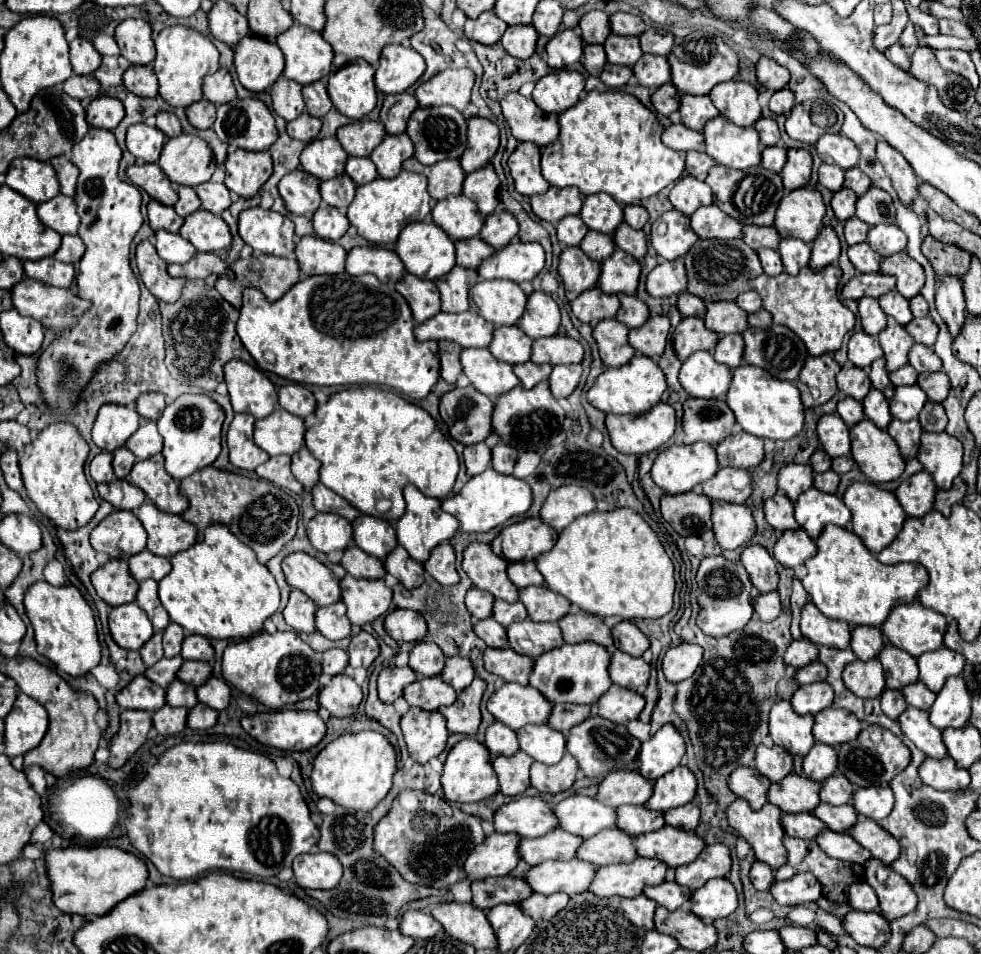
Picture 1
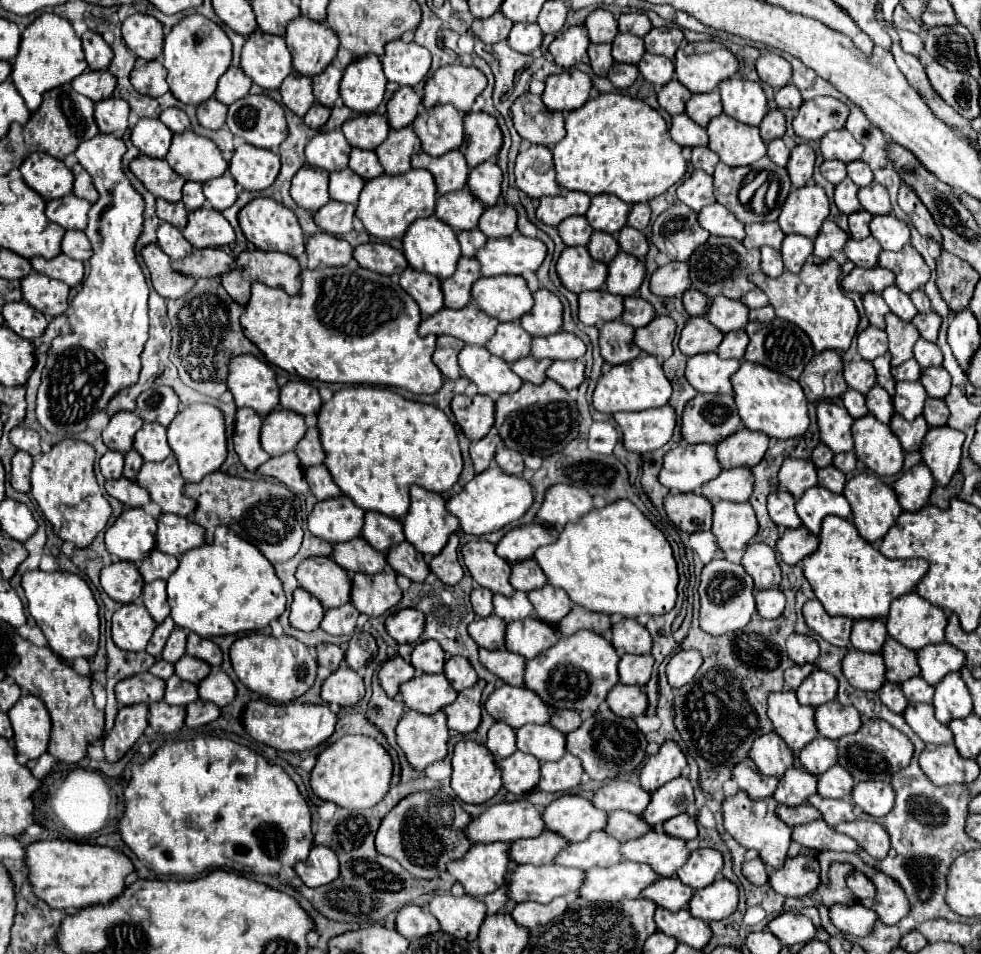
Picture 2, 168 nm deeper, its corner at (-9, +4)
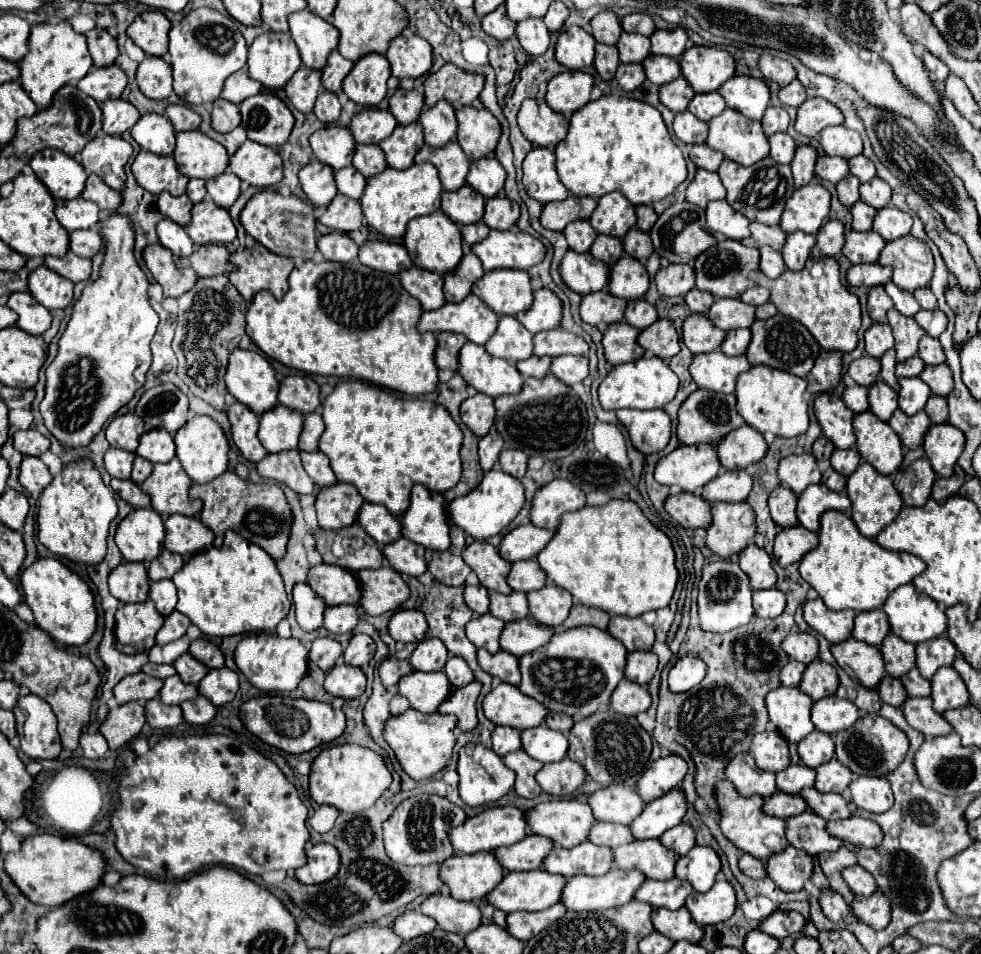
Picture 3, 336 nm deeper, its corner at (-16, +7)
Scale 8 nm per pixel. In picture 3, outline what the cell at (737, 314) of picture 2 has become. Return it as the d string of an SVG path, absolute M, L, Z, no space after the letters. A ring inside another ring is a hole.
M722 297L722 299L716 299L714 305L710 307L708 319L722 331L730 331L738 327L750 327L756 317L754 317L752 305L742 303L740 299Z

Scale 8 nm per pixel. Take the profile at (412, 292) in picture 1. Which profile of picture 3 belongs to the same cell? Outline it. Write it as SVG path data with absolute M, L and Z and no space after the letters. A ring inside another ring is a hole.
M410 267L408 271L400 273L400 281L404 289L420 301L424 311L438 309L446 303L444 291L442 291L444 281L442 281L442 275L438 273L432 273L420 267Z

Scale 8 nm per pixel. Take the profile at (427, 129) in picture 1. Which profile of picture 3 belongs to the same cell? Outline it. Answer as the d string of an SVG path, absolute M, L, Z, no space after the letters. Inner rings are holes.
M438 101L420 113L420 123L424 127L424 139L430 147L444 147L456 137L458 121L454 107L448 101Z

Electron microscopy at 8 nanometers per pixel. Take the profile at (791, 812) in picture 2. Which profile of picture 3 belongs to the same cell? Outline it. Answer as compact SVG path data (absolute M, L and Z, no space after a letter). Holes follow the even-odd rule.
M776 791L776 795L766 799L764 813L780 819L790 819L794 815L800 815L808 811L808 803L800 795L784 795L782 791Z

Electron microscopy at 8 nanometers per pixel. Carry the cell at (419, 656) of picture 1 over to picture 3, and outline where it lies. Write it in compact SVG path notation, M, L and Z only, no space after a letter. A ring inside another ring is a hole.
M424 639L410 655L410 663L420 671L440 671L448 661L448 651L440 639Z

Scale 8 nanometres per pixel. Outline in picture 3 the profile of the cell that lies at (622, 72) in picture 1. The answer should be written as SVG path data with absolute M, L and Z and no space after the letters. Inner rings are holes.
M620 63L618 65L618 71L616 71L616 81L618 81L618 87L624 89L624 91L634 91L638 89L642 83L644 83L646 75L644 75L644 69L642 65L628 65L628 63Z

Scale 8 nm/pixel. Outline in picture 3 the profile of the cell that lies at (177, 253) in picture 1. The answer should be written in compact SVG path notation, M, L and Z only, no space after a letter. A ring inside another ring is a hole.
M162 219L158 223L158 237L160 237L160 243L166 249L170 249L176 257L184 257L194 251L194 243L188 237L188 233L184 231L184 227L180 227L178 223L174 223L170 219Z

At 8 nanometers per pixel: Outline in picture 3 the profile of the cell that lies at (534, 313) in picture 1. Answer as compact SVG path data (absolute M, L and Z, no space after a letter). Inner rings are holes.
M540 289L534 291L534 303L528 311L518 313L516 319L534 335L540 331L556 329L560 327L562 319L562 301L550 291L550 289Z

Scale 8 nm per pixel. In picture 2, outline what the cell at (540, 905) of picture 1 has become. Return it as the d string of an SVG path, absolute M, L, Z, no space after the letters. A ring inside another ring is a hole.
M555 898L553 902L549 904L537 904L537 902L521 902L515 906L515 910L511 912L511 918L531 930L531 928L537 928L537 926L543 926L547 924L549 920L553 920L555 916L563 914L567 908L567 900L565 898Z

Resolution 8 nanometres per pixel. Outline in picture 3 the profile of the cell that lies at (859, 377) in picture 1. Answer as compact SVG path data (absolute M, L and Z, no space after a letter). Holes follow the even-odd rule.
M862 355L860 359L852 361L848 367L848 375L860 383L862 387L872 387L880 375L880 359L870 357L870 355ZM860 379L860 381L858 381Z

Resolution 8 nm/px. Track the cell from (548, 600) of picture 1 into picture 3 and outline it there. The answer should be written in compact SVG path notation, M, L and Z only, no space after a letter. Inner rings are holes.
M548 583L538 591L528 593L530 613L546 627L560 627L572 607L572 595L562 587Z

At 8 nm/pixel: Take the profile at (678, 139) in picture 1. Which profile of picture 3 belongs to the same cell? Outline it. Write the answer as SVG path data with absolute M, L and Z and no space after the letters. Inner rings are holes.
M682 111L674 119L674 133L680 141L688 145L704 143L708 137L708 123L696 119L690 111Z

